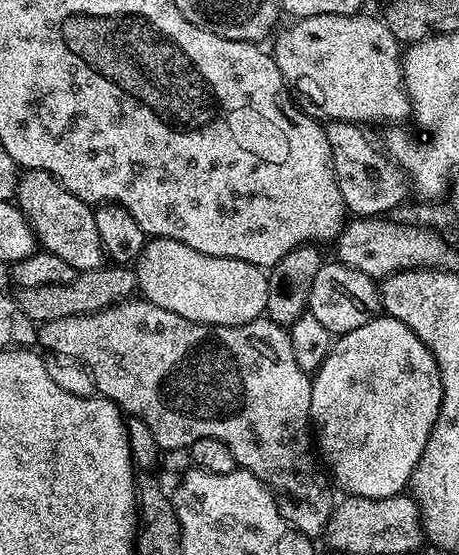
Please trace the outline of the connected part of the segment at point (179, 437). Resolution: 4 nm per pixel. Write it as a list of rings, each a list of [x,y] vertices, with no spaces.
[[[129,298],[94,314],[43,321],[38,328],[38,344],[48,344],[48,348],[56,348],[56,352],[68,352],[68,356],[80,356],[80,360],[88,360],[88,364],[92,364],[92,372],[96,372],[96,380],[100,380],[99,395],[119,404],[129,417],[146,422],[146,426],[150,426],[150,434],[154,434],[154,442],[158,442],[161,450],[168,448],[188,449],[194,442],[198,442],[198,438],[218,438],[218,442],[226,442],[226,446],[230,446],[230,454],[234,454],[237,465],[243,471],[253,472],[267,486],[272,497],[276,499],[278,510],[288,519],[293,528],[297,528],[299,532],[309,538],[316,538],[319,532],[321,535],[327,529],[338,500],[337,497],[332,497],[333,485],[330,483],[325,469],[318,463],[318,456],[314,451],[314,436],[310,431],[312,376],[304,372],[301,366],[298,366],[298,361],[294,358],[294,347],[291,346],[289,329],[285,325],[275,324],[273,320],[267,318],[259,318],[238,326],[199,324],[182,318],[178,314],[170,313],[161,306],[152,305],[145,298]]]

